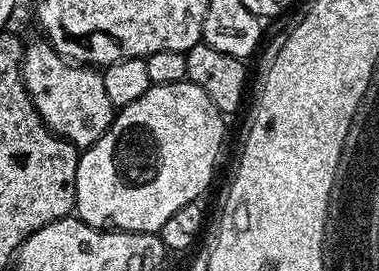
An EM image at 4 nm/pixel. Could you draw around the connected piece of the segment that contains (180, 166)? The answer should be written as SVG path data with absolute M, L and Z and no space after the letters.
M187 79L171 82L170 84L150 86L147 94L143 94L143 98L135 98L135 102L131 102L131 106L120 109L114 115L108 130L90 148L84 149L78 155L77 177L75 178L75 190L77 191L76 215L83 222L90 224L92 228L119 232L160 233L161 227L167 222L167 218L171 218L171 214L175 214L175 210L187 206L193 200L201 200L204 197L204 192L208 190L209 183L213 180L213 171L217 168L217 159L221 156L221 143L225 140L225 120L226 117L215 106L215 102L211 102L211 98L207 98L207 94L203 94L203 90L199 90L199 86L195 86Z

